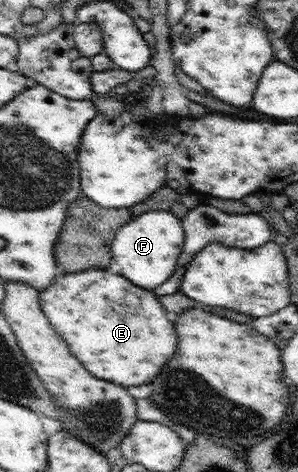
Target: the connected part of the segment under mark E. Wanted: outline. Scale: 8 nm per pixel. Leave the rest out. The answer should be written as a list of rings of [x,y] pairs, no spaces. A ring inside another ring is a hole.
[[[86,270],[66,274],[60,282],[55,279],[46,290],[40,292],[40,307],[52,326],[58,328],[60,336],[68,342],[74,356],[82,360],[82,364],[94,376],[120,386],[142,386],[152,382],[176,352],[176,328],[166,318],[166,310],[158,298],[150,290],[138,288],[124,276],[112,274],[110,270]]]

